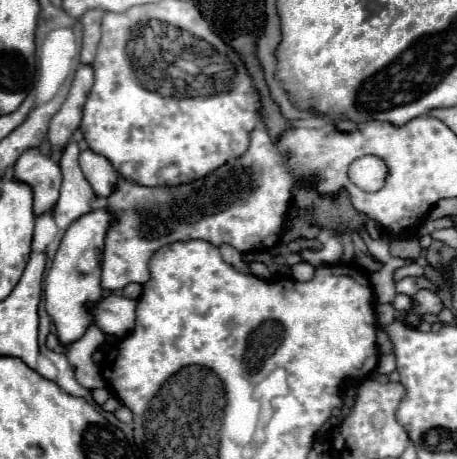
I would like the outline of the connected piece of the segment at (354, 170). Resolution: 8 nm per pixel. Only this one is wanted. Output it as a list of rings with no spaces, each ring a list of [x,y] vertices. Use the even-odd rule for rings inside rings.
[[[359,157],[349,167],[349,179],[363,191],[379,191],[387,181],[387,163],[379,157]]]

